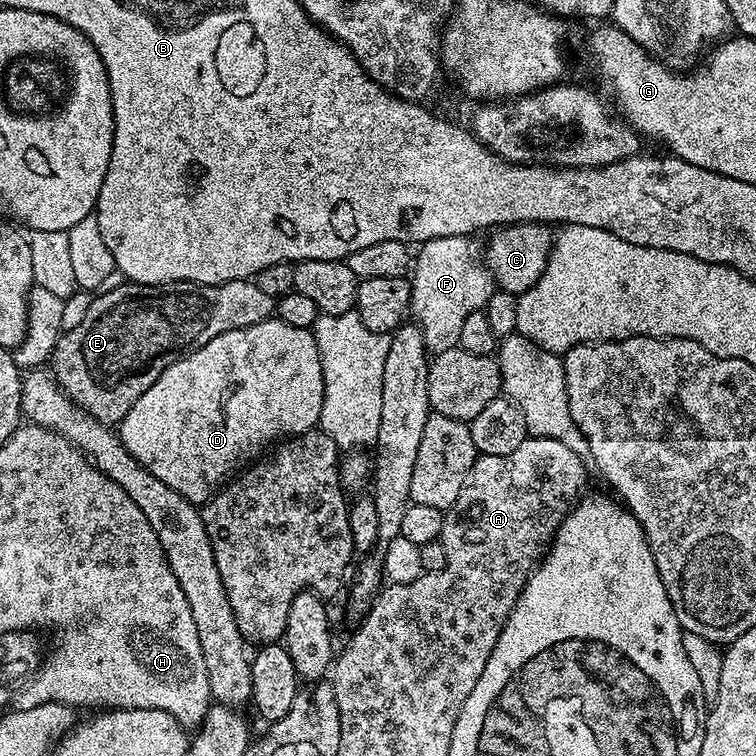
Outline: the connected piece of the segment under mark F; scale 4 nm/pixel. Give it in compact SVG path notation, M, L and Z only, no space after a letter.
M471 235L434 238L419 245L415 253L410 269L410 316L420 328L429 353L457 347L460 342L458 334L462 330L462 322L466 322L466 314L481 311L484 303L492 297L494 281L481 259L481 241L479 244L476 240L479 239Z

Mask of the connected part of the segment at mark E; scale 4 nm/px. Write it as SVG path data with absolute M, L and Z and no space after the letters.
M255 279L231 280L221 284L195 284L194 282L182 282L181 280L175 280L169 284L120 282L117 288L112 288L109 292L106 291L101 291L99 295L93 298L88 311L86 311L86 316L78 326L74 326L73 329L68 331L62 331L57 344L53 348L50 371L56 377L61 392L66 393L79 408L86 410L86 414L90 414L98 422L109 426L119 425L120 421L126 418L126 414L130 414L130 406L134 406L134 402L138 402L138 398L142 398L142 394L146 394L146 390L150 390L150 386L154 386L154 382L158 382L162 370L169 368L175 360L187 356L193 348L206 346L206 342L210 342L210 338L218 338L218 334L226 334L226 330L242 330L246 326L258 326L258 322L273 319L277 301L277 297L265 294L263 290L258 290Z

